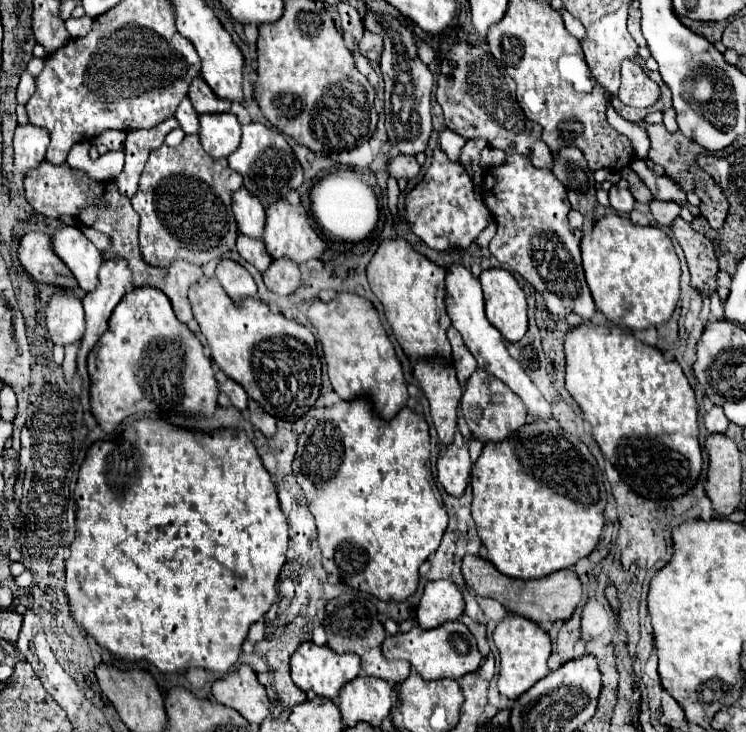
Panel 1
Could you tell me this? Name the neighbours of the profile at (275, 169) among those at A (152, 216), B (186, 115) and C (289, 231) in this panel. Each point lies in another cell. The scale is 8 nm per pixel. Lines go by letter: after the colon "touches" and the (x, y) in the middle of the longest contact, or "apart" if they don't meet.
A: touches (236, 171)
B: apart
C: touches (276, 201)

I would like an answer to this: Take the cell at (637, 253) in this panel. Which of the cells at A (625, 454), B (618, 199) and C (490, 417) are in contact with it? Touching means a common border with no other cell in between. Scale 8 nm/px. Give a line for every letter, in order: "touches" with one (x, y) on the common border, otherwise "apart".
A: touches (622, 328)
B: touches (621, 215)
C: apart

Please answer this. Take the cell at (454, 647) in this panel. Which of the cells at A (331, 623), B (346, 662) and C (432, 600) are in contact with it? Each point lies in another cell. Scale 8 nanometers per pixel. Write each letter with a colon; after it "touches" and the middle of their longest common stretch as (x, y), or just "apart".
A: touches (393, 659)
B: apart
C: touches (434, 627)

